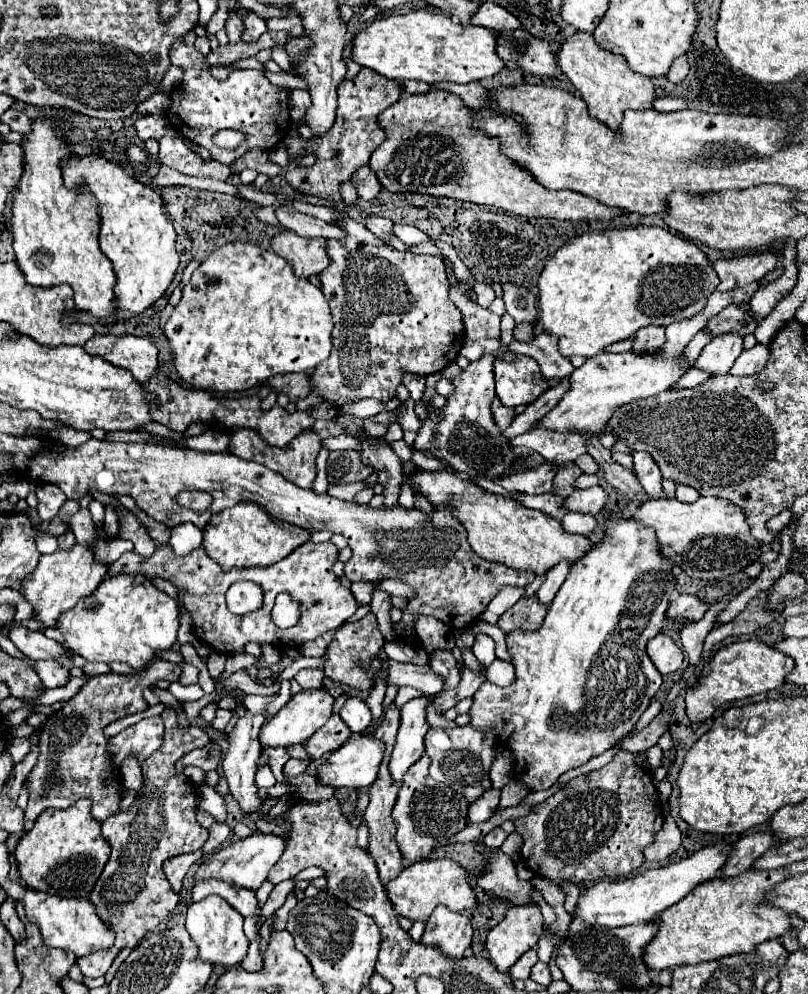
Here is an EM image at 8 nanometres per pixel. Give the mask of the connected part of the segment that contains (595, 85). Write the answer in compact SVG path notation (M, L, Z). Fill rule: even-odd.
M575 32L563 40L557 48L557 66L569 78L569 82L581 92L583 100L589 106L589 116L601 120L611 130L617 130L627 108L649 108L653 106L655 90L649 78L633 72L625 58L615 56L593 40L589 32Z

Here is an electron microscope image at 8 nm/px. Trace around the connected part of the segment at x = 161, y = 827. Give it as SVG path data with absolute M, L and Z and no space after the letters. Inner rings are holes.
M169 706L161 714L161 718L165 722L165 740L163 746L141 764L143 766L141 792L127 810L109 816L101 826L103 836L111 844L111 858L89 898L97 906L101 920L117 934L117 940L111 948L93 952L77 960L83 976L91 978L105 976L105 972L109 970L121 948L135 948L137 942L147 932L151 932L161 920L169 916L169 912L177 906L179 896L177 892L173 892L173 888L165 878L163 862L177 854L197 850L207 840L207 830L199 826L195 820L197 794L193 782L181 776L175 770L175 764L185 754L196 748L203 748L211 740L196 726L190 725L181 730L177 722L177 712Z

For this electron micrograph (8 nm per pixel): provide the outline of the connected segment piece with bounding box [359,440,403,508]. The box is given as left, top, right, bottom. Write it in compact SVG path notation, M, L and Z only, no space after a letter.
M385 440L377 444L361 444L359 454L361 462L365 462L365 466L373 468L377 474L377 484L383 486L383 508L397 506L403 480L403 464L399 456L389 448Z

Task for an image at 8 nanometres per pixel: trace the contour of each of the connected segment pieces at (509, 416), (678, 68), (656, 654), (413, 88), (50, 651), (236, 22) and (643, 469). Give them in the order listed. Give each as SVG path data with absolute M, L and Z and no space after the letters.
M499 398L493 400L491 410L493 410L493 416L495 416L495 422L497 422L499 430L507 430L507 428L509 428L509 422L513 422L513 414L515 414L515 412L513 412L511 408L503 406Z
M681 56L681 58L677 58L675 62L673 62L673 66L669 68L669 74L665 76L667 80L671 80L671 82L681 82L685 76L687 76L689 72L689 63L685 56Z
M657 634L647 642L647 654L655 668L667 676L683 668L683 652L679 646L667 636L667 634Z
M408 80L401 84L403 90L408 94L420 94L431 90L429 84L423 84L421 81Z
M11 626L9 640L17 646L17 650L21 650L27 658L33 658L33 660L57 660L65 652L61 644L25 626Z
M231 14L227 24L225 24L225 30L227 30L227 36L229 36L229 42L237 42L241 40L241 34L243 34L243 20L237 16L237 14Z
M635 452L633 458L635 458L633 472L635 472L637 480L641 482L641 486L645 488L645 492L651 498L661 498L663 496L661 474L659 474L659 468L655 466L655 460L649 458L649 454L645 454L645 452Z

